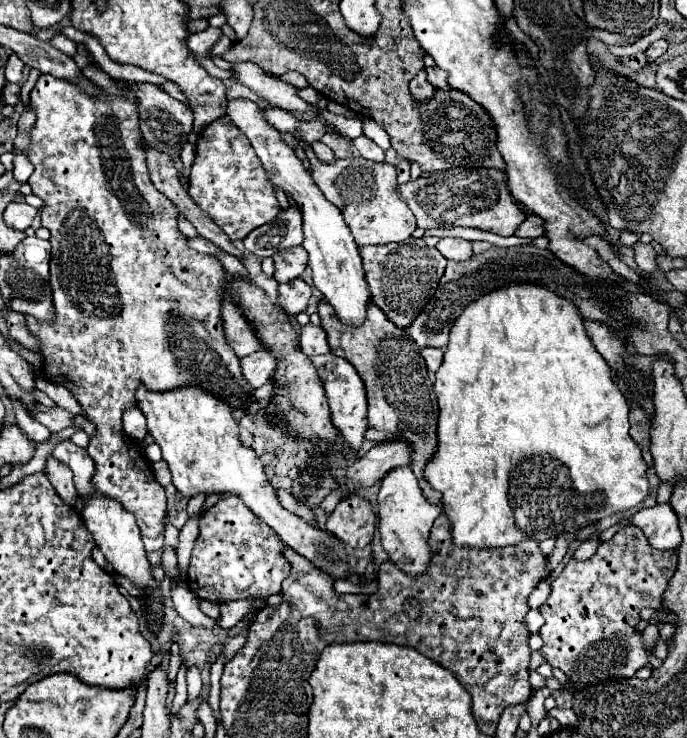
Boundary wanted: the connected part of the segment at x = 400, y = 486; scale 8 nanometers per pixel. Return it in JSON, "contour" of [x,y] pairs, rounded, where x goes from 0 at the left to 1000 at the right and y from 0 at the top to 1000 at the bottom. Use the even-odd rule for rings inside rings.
{"contour":[[[595,631],[575,634],[566,640],[557,653],[549,672],[552,680],[552,724],[557,745],[566,751],[566,759],[592,780],[604,783],[622,775],[627,764],[627,743],[624,743],[624,718],[633,707],[633,702],[642,696],[642,688],[624,683],[610,661],[610,653],[604,650]]]}

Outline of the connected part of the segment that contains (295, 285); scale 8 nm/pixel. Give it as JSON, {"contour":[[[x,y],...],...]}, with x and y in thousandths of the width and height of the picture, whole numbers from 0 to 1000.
{"contour":[[[429,377],[418,385],[406,385],[403,396],[406,396],[406,412],[415,420],[415,425],[432,428],[447,420],[447,412],[453,404],[453,390],[438,377]]]}

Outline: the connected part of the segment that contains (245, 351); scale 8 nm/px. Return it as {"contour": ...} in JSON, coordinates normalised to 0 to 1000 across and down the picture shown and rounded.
{"contour":[[[325,407],[325,417],[322,417],[322,434],[325,434],[325,447],[330,455],[330,463],[336,466],[339,477],[354,485],[362,482],[365,477],[377,474],[380,466],[371,458],[368,444],[362,444],[362,436],[354,431],[354,423],[336,412],[336,407]]]}

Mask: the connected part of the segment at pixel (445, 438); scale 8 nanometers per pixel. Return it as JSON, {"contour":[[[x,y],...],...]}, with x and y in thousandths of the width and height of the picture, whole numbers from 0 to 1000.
{"contour":[[[744,385],[686,409],[656,444],[648,485],[633,512],[633,534],[639,545],[639,607],[619,631],[619,648],[630,659],[630,664],[639,664],[645,669],[645,694],[659,710],[659,737],[689,743],[726,743],[761,734],[767,729],[790,734],[796,729],[811,729],[834,713],[866,710],[881,699],[910,694],[936,680],[945,669],[945,653],[939,642],[942,629],[933,618],[933,607],[916,591],[916,547],[904,528],[895,523],[889,499],[857,461],[846,423],[831,415],[825,404],[811,401],[799,390],[782,385]]]}

